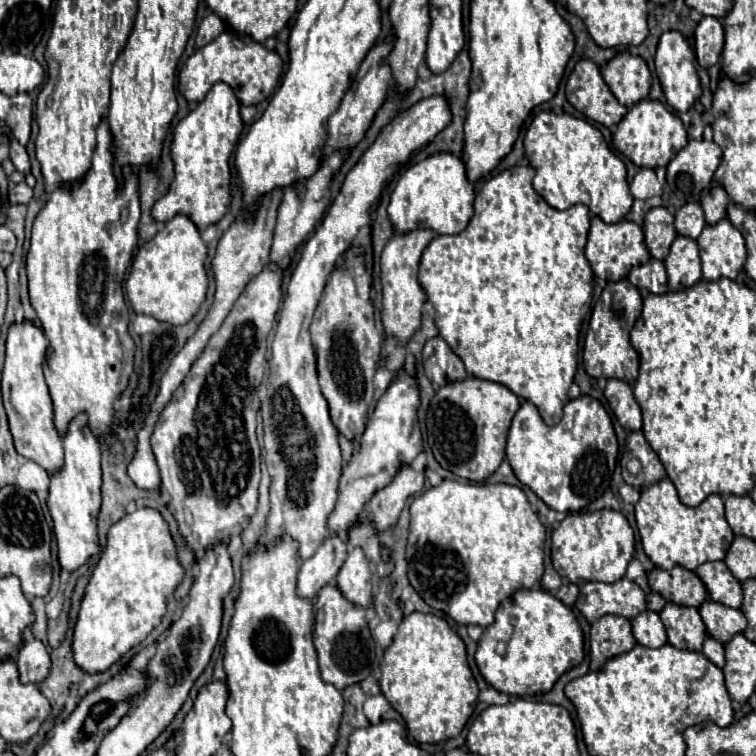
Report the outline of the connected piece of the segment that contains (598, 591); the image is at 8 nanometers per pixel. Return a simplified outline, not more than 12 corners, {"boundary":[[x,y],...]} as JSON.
{"boundary":[[626,577],[580,587],[576,607],[590,623],[608,613],[632,619],[646,595]]}

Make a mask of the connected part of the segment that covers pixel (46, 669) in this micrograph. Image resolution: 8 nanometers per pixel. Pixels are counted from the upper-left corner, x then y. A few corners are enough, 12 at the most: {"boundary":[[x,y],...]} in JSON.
{"boundary":[[24,639],[16,661],[22,683],[50,673],[40,639]]}

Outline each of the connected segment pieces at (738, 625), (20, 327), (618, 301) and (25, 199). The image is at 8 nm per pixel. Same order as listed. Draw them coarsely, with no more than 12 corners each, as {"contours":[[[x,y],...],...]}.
{"contours":[[[704,601],[700,615],[708,633],[728,643],[746,629],[746,617],[716,601]],[[32,323],[6,339],[2,399],[18,455],[54,475],[62,437]],[[610,281],[592,311],[584,367],[594,379],[636,381],[630,329],[642,295]],[[26,183],[10,187],[10,205],[30,203],[32,189]]]}

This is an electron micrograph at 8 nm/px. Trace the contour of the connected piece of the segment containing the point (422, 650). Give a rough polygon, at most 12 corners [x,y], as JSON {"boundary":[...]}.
{"boundary":[[410,613],[380,689],[418,743],[460,735],[478,701],[446,619]]}

